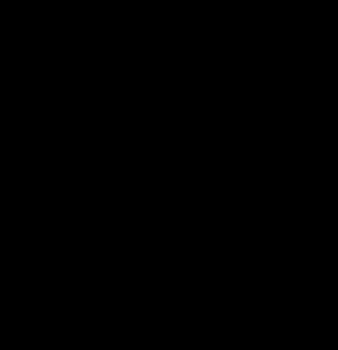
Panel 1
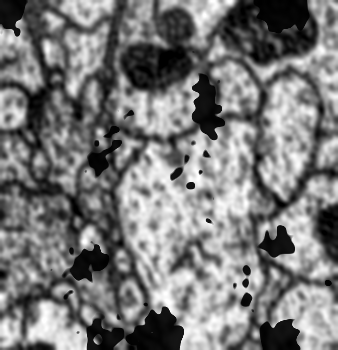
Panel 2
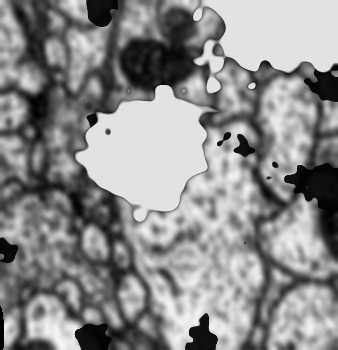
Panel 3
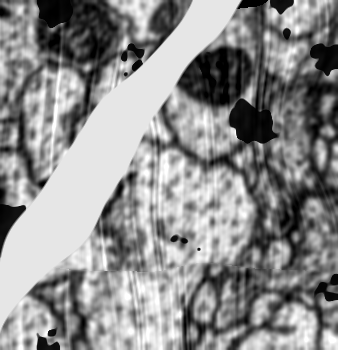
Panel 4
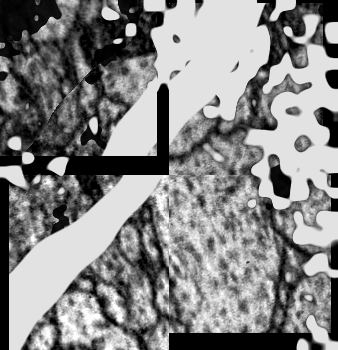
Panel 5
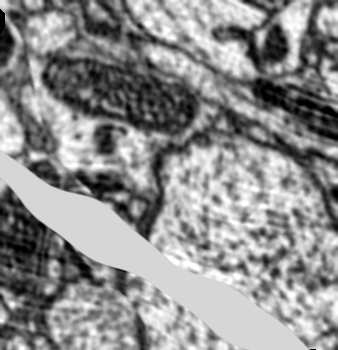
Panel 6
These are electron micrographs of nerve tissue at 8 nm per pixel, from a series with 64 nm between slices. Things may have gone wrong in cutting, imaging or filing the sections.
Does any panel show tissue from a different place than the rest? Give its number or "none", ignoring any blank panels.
6

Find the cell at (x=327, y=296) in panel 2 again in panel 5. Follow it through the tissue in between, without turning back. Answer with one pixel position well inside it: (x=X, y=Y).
(x=324, y=299)

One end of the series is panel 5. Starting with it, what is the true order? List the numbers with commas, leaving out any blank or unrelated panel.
5, 4, 3, 2

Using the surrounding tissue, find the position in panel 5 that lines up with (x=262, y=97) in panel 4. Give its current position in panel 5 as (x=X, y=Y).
(x=66, y=69)

